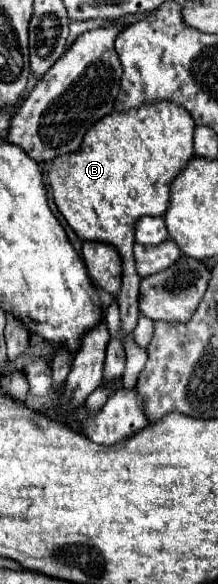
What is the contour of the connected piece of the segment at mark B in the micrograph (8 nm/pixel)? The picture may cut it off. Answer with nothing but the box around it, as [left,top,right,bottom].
[47,101,195,383]

